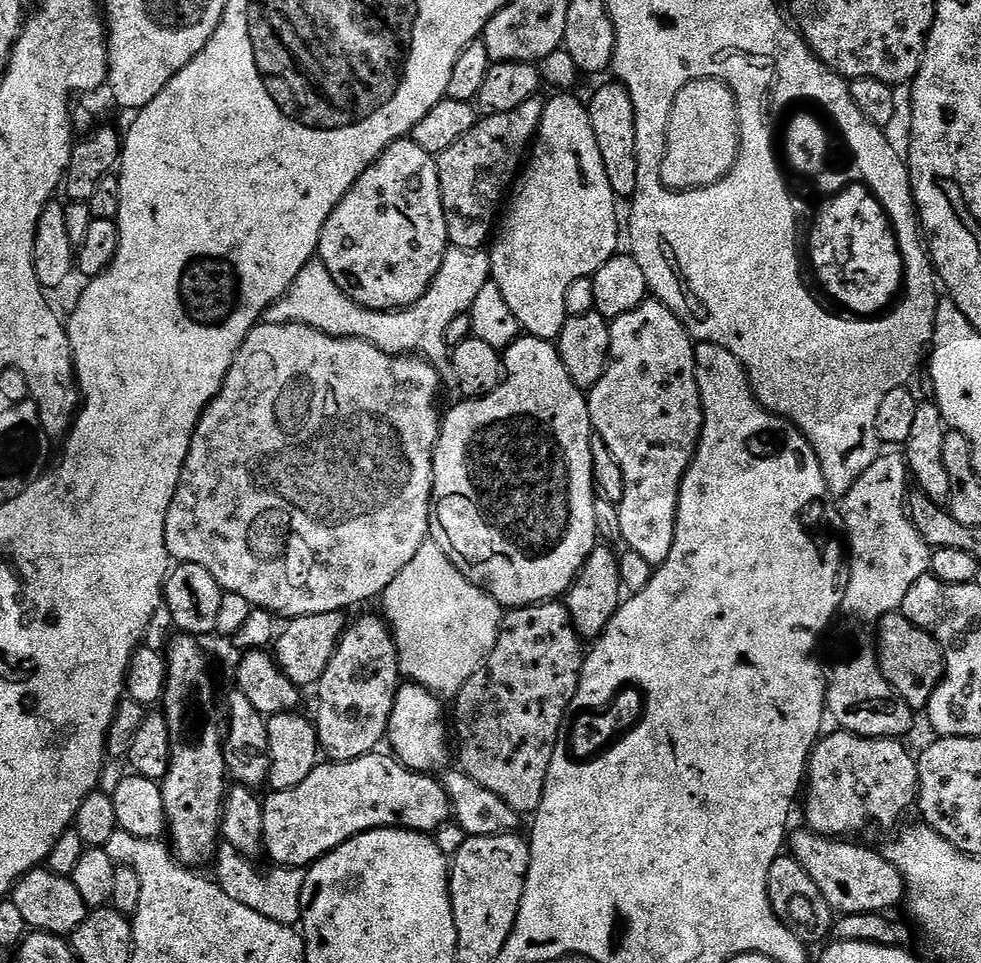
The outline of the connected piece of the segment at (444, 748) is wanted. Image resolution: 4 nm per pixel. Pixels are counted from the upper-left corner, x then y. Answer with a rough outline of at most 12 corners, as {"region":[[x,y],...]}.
{"region":[[396,691],[386,740],[416,772],[449,767],[441,697]]}

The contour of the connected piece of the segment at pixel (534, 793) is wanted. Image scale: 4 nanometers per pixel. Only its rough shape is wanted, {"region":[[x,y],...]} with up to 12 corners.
{"region":[[504,613],[456,704],[459,771],[535,814],[585,645]]}

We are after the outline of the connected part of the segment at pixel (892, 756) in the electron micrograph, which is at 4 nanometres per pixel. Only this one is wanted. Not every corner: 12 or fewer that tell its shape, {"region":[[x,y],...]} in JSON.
{"region":[[836,730],[810,753],[822,836],[891,833],[918,800],[899,739]]}

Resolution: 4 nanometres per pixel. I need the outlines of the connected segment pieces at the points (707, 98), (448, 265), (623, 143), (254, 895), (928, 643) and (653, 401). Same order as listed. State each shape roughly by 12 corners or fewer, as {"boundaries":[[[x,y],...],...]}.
{"boundaries":[[[721,80],[674,98],[660,179],[717,184],[740,153],[740,111]],[[449,247],[426,294],[395,312],[354,302],[319,258],[266,324],[369,340],[450,364],[446,329],[492,280],[484,248]],[[619,82],[587,101],[617,198],[638,186],[634,102]],[[226,843],[214,878],[280,925],[300,924],[307,869],[264,873]],[[903,611],[875,625],[886,682],[913,710],[927,709],[944,655]],[[665,304],[611,321],[587,393],[622,466],[621,541],[674,546],[704,425],[696,344]]]}

